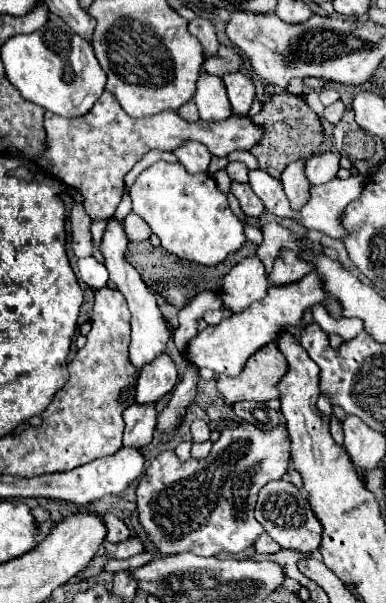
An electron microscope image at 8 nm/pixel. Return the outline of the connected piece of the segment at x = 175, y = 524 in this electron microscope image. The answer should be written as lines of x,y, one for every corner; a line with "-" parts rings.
242,423
238,425
236,429
224,429
220,433
220,439
212,445
212,451
204,457
204,459
194,459
190,457
188,461
180,461
178,455
174,451
162,451
152,463
150,467
146,469
146,475
140,479
140,485
138,485
138,513
140,513
140,523
142,527
146,529
146,533
150,535
150,539
154,541
154,545
160,549
160,553
164,555
172,555
172,553
184,553
184,551
192,551
196,555
204,555
204,557
210,557
210,555
218,555
222,551
228,551
228,553
240,553
244,551
246,547
252,547
256,537
260,537
260,533
264,531
260,527
260,523
254,519
254,505
256,505
256,497
258,497
258,491
272,479
280,479
286,471
288,471
288,465
290,465
290,439
288,439
288,429
284,425
276,425
274,429
270,431
262,431
258,427
254,427
252,423

